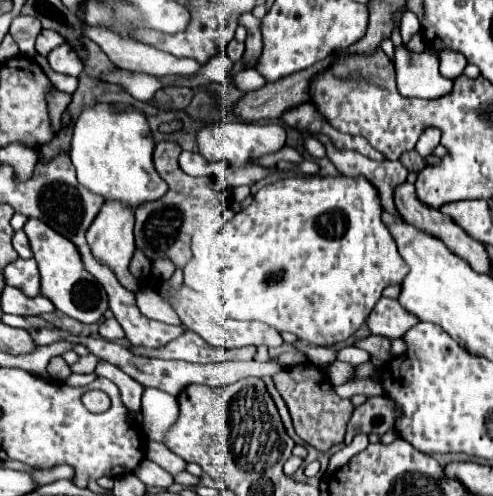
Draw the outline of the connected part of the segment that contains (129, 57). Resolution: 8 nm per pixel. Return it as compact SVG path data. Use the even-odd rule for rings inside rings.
M86 26L84 34L92 38L106 56L124 70L130 72L144 72L152 76L168 76L168 74L196 74L202 64L194 58L176 58L172 54L160 52L148 44L122 40L112 32L106 32L102 28Z

